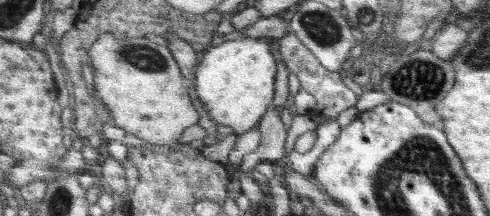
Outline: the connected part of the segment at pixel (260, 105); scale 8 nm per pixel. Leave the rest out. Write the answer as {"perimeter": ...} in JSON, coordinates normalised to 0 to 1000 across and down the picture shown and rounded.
{"perimeter":[[[496,171],[457,190],[414,241],[414,278],[398,333],[402,454],[447,574],[471,583],[488,630],[520,593],[561,463],[565,287],[549,194],[527,176]]]}

